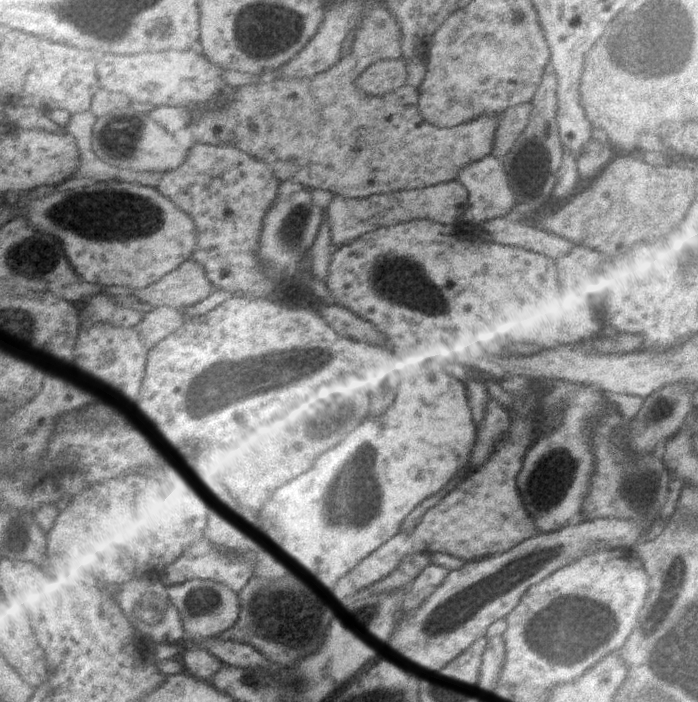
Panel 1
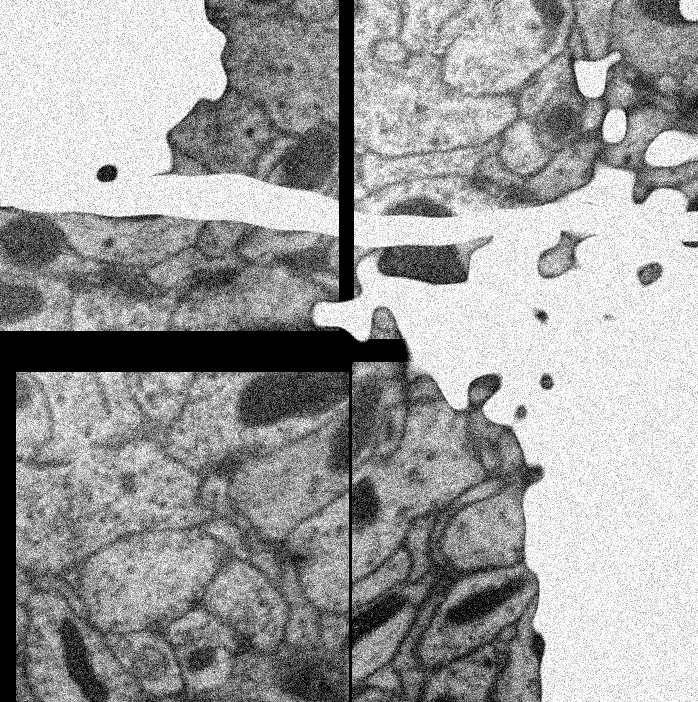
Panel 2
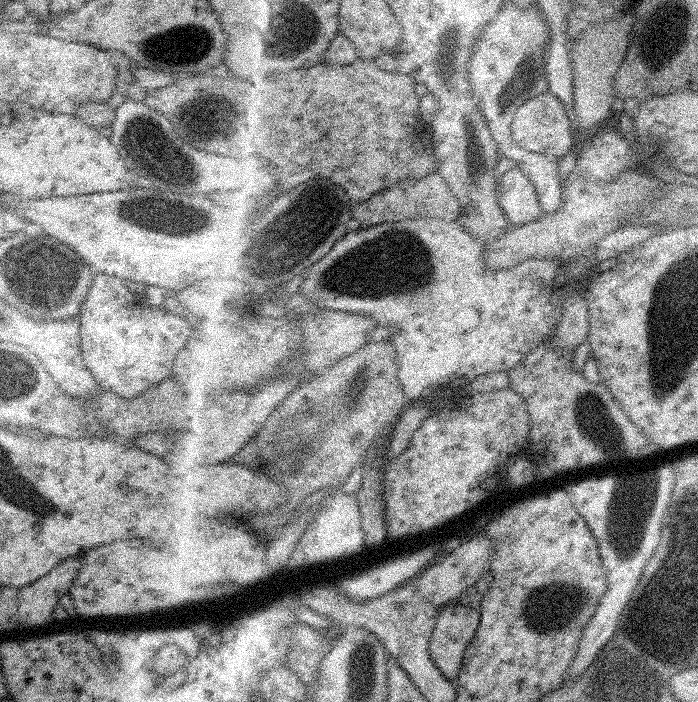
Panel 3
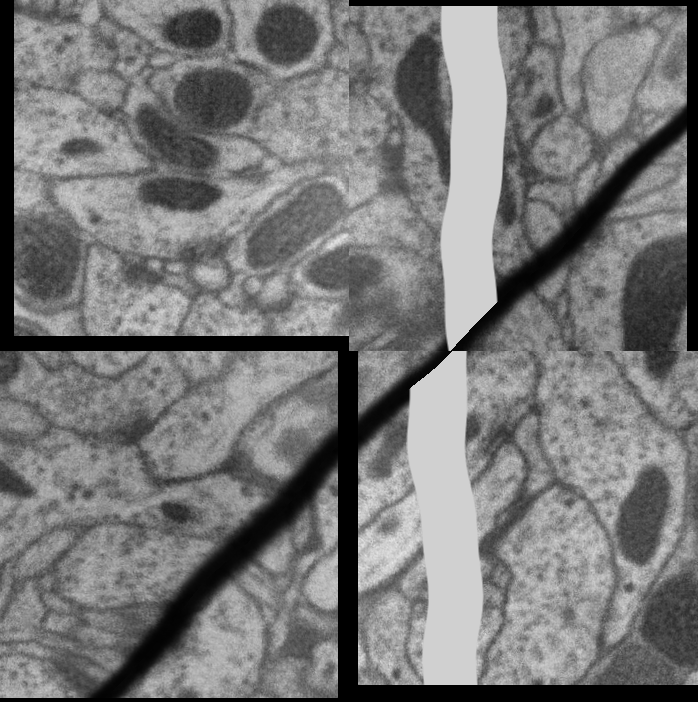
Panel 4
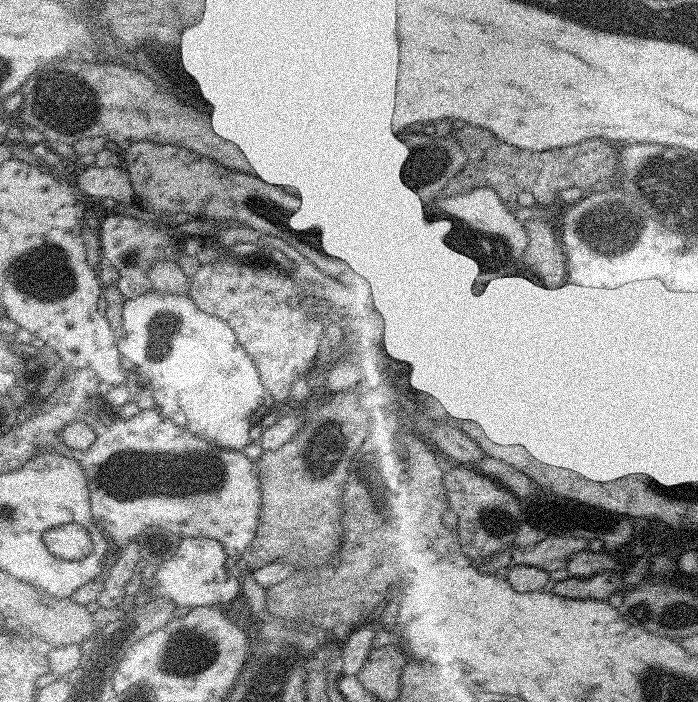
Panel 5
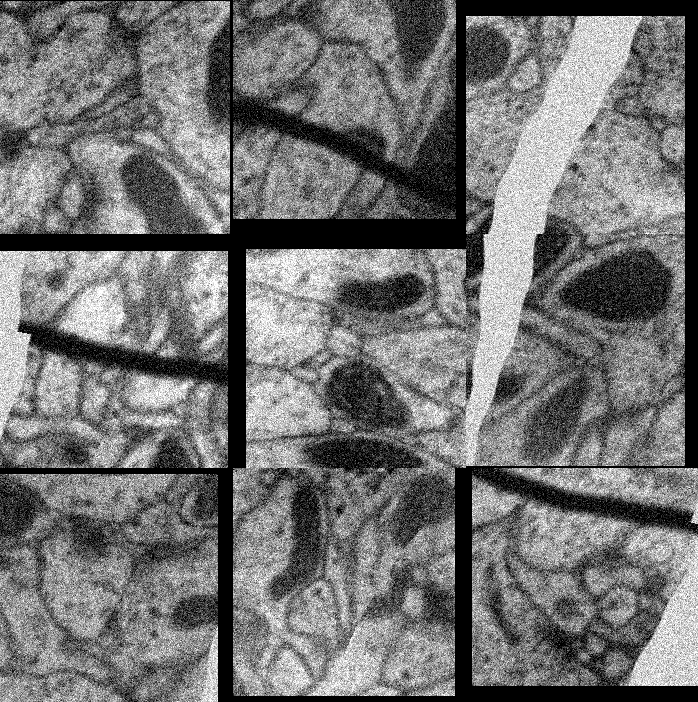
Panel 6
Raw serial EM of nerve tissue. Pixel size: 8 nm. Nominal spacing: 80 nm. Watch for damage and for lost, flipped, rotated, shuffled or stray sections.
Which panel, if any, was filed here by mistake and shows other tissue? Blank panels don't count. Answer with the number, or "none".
5

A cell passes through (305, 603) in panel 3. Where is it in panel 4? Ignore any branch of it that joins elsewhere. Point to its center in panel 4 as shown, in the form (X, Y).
(385, 630)

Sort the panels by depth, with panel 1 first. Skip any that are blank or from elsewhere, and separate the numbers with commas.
1, 2, 6, 3, 4

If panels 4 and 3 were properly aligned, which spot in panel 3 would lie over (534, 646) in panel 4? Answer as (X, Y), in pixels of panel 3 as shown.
(511, 648)

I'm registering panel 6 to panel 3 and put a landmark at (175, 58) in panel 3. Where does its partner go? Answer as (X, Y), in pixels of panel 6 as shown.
(390, 309)

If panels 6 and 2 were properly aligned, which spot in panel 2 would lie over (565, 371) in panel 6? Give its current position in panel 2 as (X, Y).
(360, 370)

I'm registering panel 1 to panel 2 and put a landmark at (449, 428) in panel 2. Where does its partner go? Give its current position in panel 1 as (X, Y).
(440, 410)

